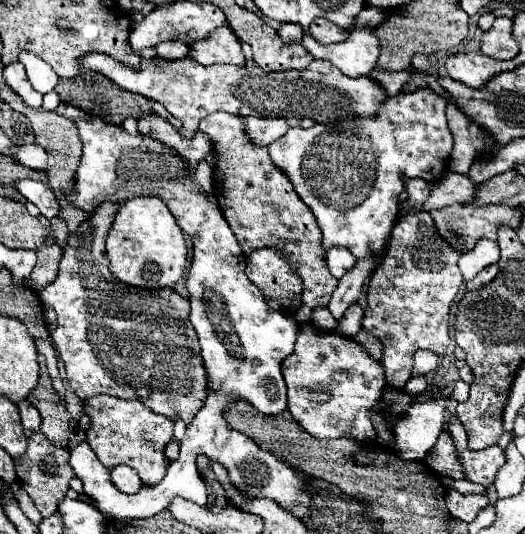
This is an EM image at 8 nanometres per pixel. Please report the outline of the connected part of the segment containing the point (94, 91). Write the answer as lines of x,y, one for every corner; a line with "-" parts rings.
89,71
77,79
59,79
59,85
55,87
55,91
59,93
61,101
63,103
69,103
69,105
75,105
87,113
97,113
101,117
105,117
107,121
115,123
115,121
121,121
127,119
127,117
133,117
133,119
139,119
143,115
153,115
153,109
151,109
151,101
147,97
141,97
137,93
131,93
127,89
121,89
119,85
115,85
111,79
107,79
105,75
101,73
95,73
95,71

